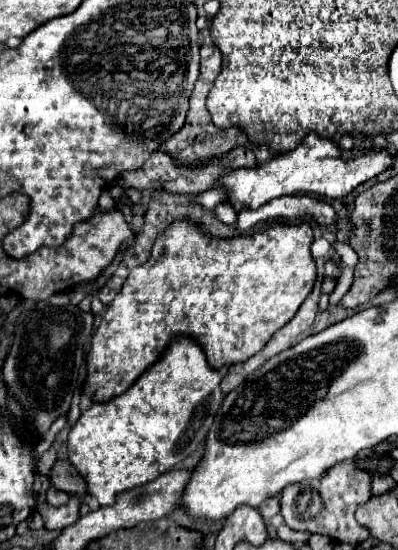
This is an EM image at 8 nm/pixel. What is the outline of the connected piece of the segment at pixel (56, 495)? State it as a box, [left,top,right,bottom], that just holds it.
[46,486,68,506]

